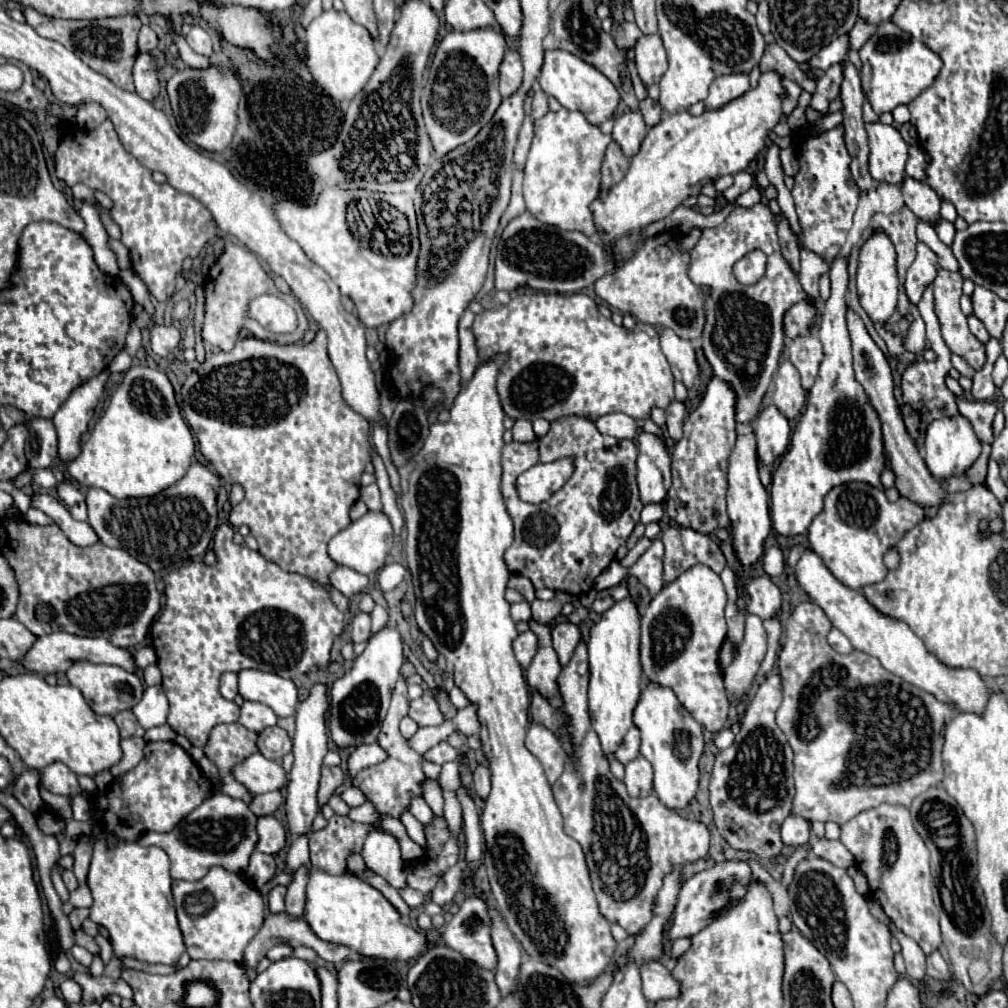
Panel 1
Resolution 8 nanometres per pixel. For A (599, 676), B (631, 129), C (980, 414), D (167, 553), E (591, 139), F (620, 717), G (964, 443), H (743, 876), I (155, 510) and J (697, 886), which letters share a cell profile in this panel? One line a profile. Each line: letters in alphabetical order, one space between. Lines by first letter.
A F
B
C
D I
E
G
H J

